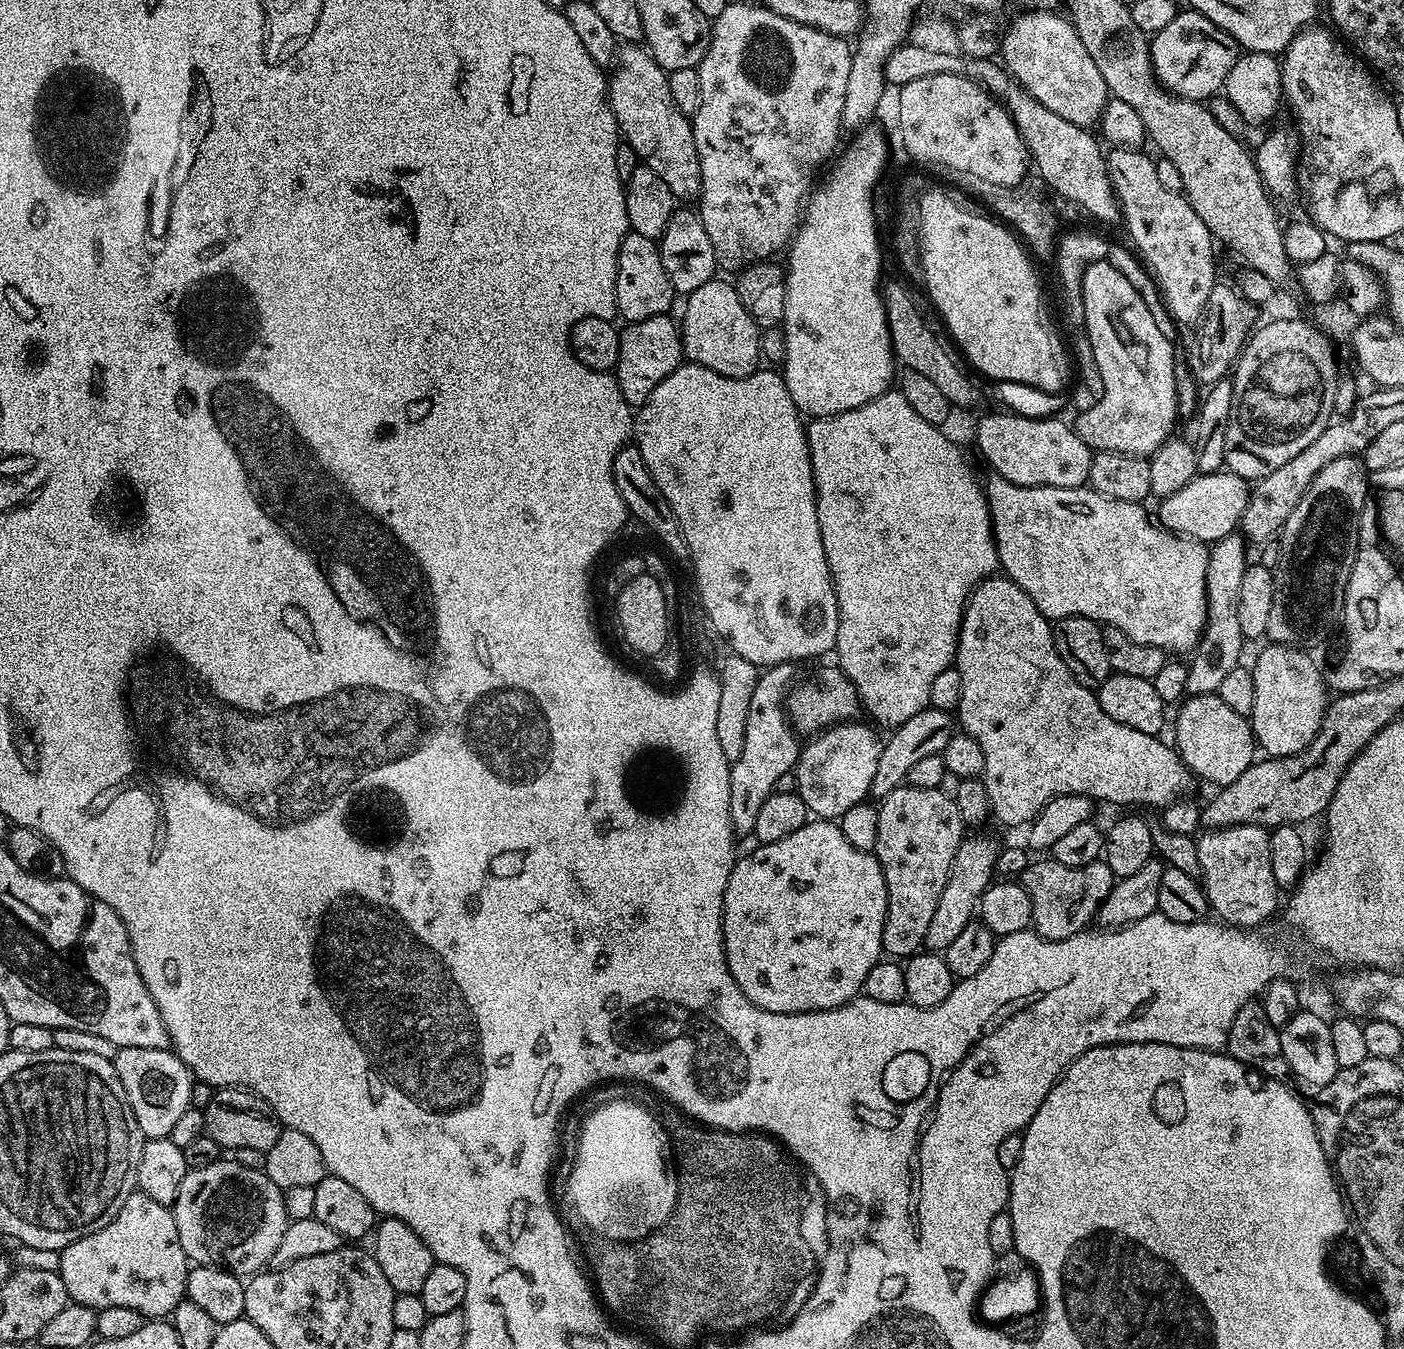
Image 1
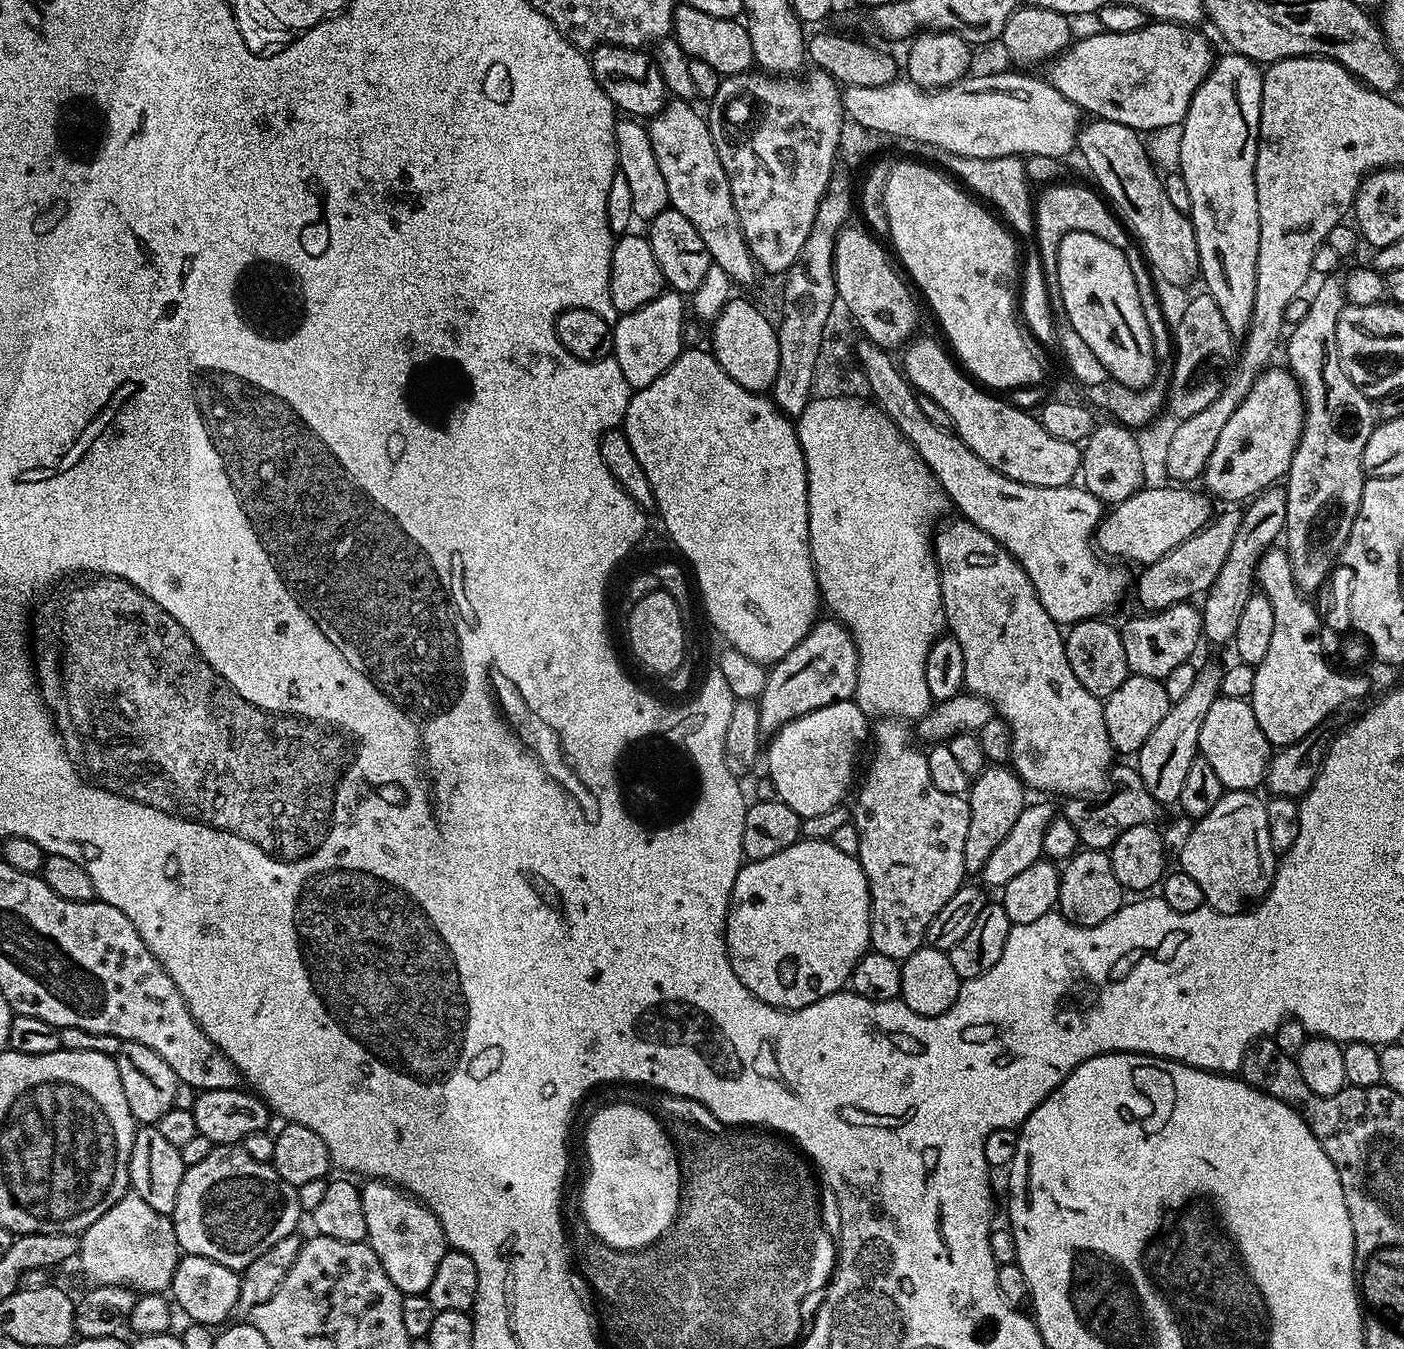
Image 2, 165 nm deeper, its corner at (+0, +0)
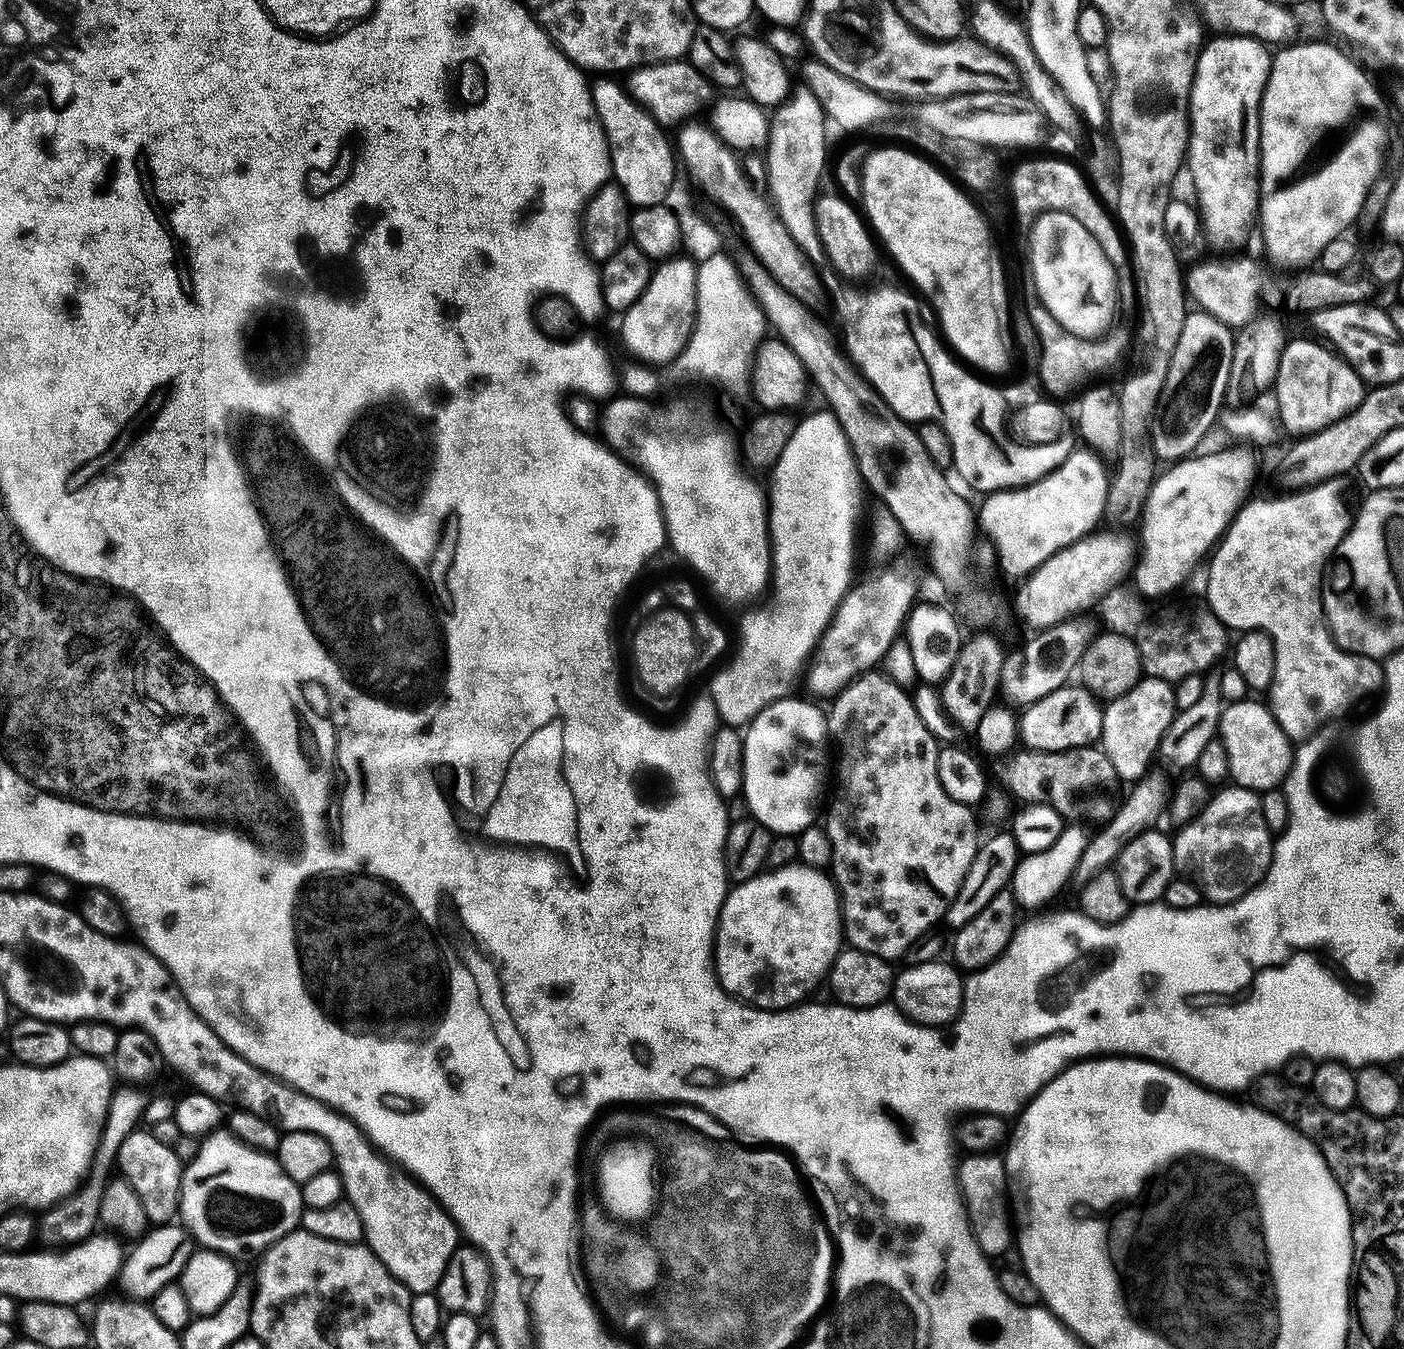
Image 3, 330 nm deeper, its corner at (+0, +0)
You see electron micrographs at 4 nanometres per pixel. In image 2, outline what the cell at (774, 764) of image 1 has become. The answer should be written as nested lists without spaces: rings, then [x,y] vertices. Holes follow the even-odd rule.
[[[835,618],[817,619],[816,623],[813,624],[811,630],[806,634],[806,638],[802,642],[798,642],[798,646],[794,646],[794,650],[790,650],[790,654],[786,654],[786,658],[776,661],[775,664],[771,665],[770,671],[765,675],[764,678],[764,689],[760,692],[758,697],[758,707],[760,710],[760,730],[764,734],[774,734],[782,726],[786,726],[786,722],[790,722],[794,718],[798,718],[802,714],[810,714],[814,710],[818,710],[822,706],[827,704],[833,704],[839,700],[851,700],[856,694],[856,679],[858,678],[858,650],[856,649],[856,643],[852,637],[851,632]]]

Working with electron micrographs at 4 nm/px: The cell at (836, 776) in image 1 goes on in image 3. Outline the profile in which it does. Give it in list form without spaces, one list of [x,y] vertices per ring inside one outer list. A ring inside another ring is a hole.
[[[783,698],[766,706],[747,725],[744,737],[744,787],[742,800],[748,803],[751,819],[773,834],[800,834],[805,828],[813,827],[816,803],[824,792],[828,780],[828,716],[811,699],[792,700]]]

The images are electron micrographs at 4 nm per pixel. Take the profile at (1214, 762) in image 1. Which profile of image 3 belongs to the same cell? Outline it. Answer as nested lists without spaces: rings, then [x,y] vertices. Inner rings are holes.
[[[1245,698],[1229,703],[1223,709],[1218,738],[1226,746],[1231,783],[1235,787],[1263,794],[1279,789],[1288,777],[1288,771],[1292,769],[1294,744],[1273,718],[1271,707],[1252,699]]]

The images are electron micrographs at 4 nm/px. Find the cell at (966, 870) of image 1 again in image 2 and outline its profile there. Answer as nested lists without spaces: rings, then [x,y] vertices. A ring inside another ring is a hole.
[[[996,762],[985,767],[979,776],[971,781],[970,791],[966,799],[970,806],[970,830],[966,830],[966,854],[964,855],[965,873],[983,873],[986,858],[994,854],[998,842],[1010,834],[1014,822],[1018,822],[1018,814],[1026,807],[1026,785],[1011,767]]]

